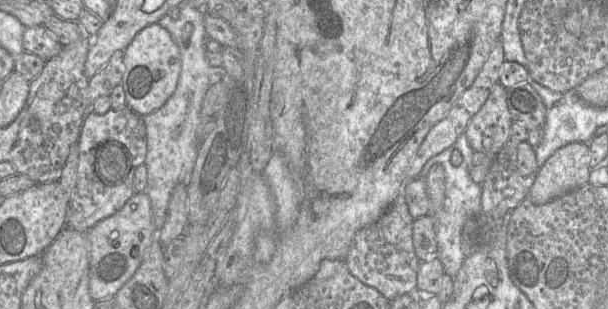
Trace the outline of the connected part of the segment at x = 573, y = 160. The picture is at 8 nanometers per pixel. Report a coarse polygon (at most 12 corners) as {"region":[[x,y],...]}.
{"region":[[569,143],[539,168],[536,205],[589,183],[588,143]]}

